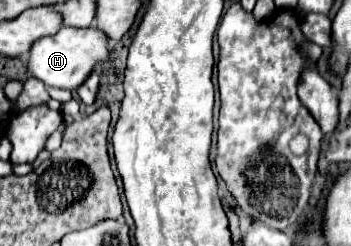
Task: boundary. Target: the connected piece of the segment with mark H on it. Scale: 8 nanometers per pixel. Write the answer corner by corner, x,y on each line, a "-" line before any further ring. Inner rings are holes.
62,28
56,36
42,38
30,48
28,74
52,88
78,90
78,84
86,82
86,76
90,76
94,68
102,72
104,66
110,64
112,48
114,44
110,44
110,38
98,28

